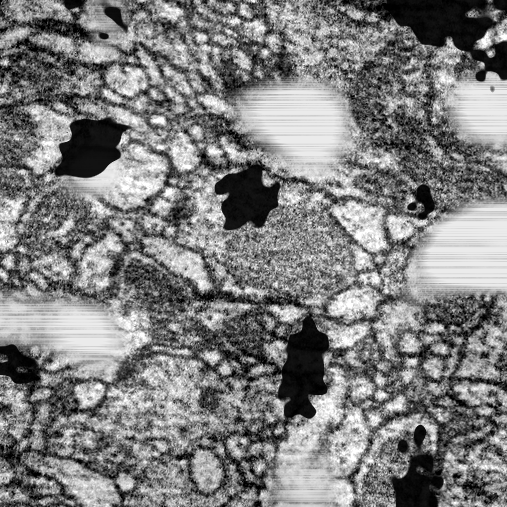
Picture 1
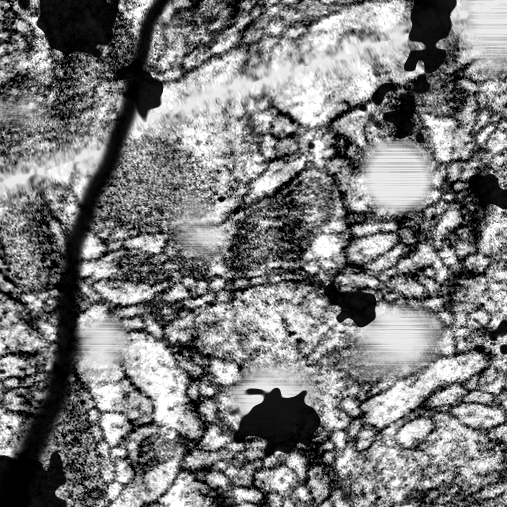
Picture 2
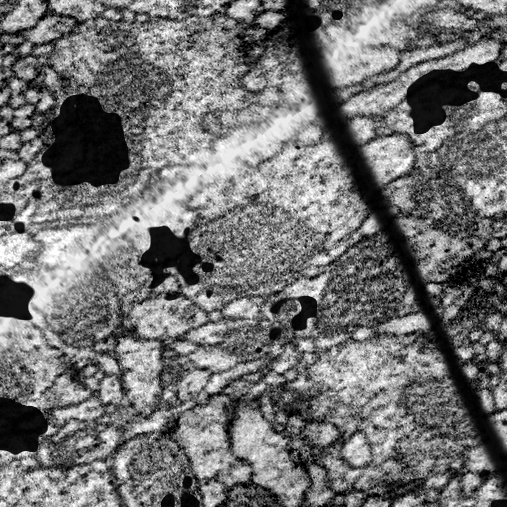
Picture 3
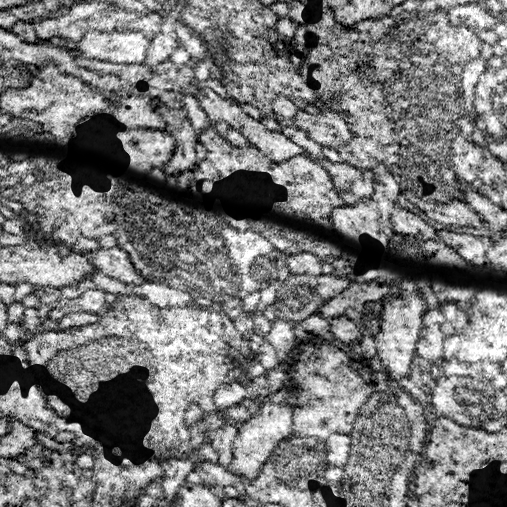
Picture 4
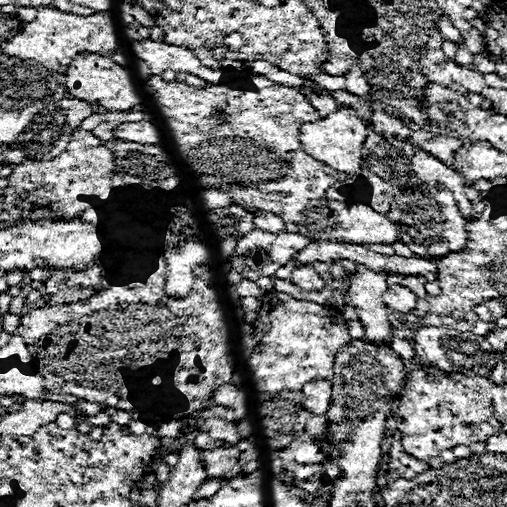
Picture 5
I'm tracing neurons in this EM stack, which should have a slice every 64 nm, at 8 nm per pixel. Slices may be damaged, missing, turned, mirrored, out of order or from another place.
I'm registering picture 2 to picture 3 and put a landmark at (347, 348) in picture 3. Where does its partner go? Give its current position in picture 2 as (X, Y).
(251, 291)

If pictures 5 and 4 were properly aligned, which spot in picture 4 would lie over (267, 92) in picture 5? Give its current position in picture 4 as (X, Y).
(306, 170)

